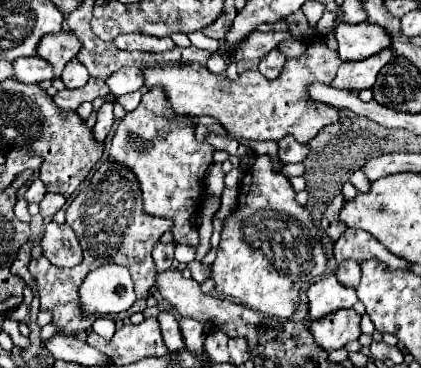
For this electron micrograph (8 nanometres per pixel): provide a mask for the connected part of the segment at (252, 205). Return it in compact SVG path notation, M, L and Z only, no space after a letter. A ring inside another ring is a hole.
M260 155L244 175L236 211L224 219L222 239L212 279L216 293L270 317L290 319L300 301L300 289L326 271L328 255L322 249L322 231L310 211L298 205L288 177L272 171L272 159Z

